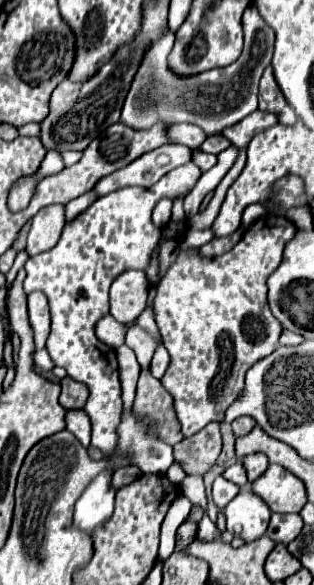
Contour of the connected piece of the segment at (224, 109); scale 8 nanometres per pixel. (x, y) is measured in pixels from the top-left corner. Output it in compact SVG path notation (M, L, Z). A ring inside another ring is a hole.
M244 20L244 50L240 60L226 68L216 68L190 78L178 78L176 74L170 74L166 66L170 50L172 42L158 42L150 52L146 52L146 58L142 60L142 66L138 68L138 74L126 96L120 120L134 130L150 128L156 120L190 122L202 128L206 136L214 136L258 108L258 82L262 70L272 60L274 30L264 20Z

